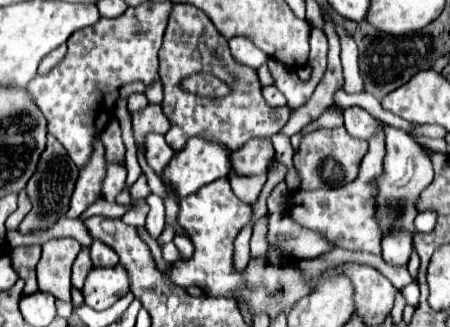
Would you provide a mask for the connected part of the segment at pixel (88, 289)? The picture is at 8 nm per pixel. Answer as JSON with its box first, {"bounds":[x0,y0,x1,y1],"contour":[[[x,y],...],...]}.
{"bounds":[83,265,129,311],"contour":[[[123,265],[91,267],[91,273],[87,275],[83,285],[85,305],[93,307],[95,311],[111,307],[127,291],[129,291],[129,277]]]}

